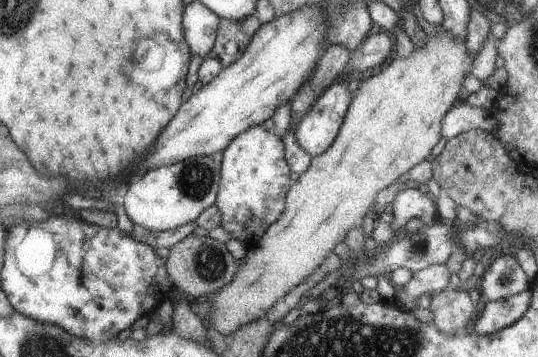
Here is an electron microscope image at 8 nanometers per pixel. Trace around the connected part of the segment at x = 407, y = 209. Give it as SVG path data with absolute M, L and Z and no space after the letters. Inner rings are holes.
M405 189L396 194L395 200L391 203L393 221L389 228L397 234L411 219L420 220L426 226L438 221L435 210L435 201L430 195L420 192L418 189Z

